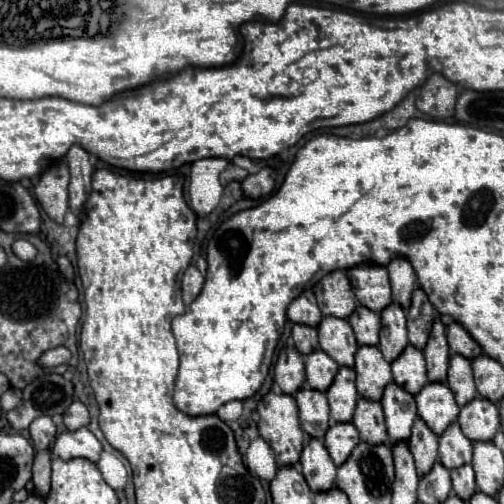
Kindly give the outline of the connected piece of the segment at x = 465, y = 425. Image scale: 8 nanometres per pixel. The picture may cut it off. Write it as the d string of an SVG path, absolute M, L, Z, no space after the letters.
M475 397L459 411L459 425L473 441L491 441L499 431L499 411L485 397Z

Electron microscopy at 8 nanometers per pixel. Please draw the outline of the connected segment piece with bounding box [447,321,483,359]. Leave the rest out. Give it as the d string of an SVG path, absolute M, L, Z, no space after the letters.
M457 321L449 323L449 327L447 327L447 341L449 341L449 347L451 347L453 353L461 353L467 359L473 359L473 357L483 353L481 345Z

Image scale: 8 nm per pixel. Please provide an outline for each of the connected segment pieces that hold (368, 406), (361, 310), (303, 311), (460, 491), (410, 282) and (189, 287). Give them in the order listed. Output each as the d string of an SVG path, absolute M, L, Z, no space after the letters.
M361 397L357 401L353 425L357 427L357 431L365 443L369 443L369 445L379 445L379 443L387 445L389 443L383 409L381 409L379 401L367 401Z
M357 305L355 313L351 313L351 317L349 317L349 325L353 327L359 345L377 345L379 343L381 317L375 311L371 311L363 305Z
M305 289L299 297L295 297L289 307L287 307L287 317L293 321L293 323L303 323L303 325L311 325L311 327L317 327L319 321L321 321L321 311L317 307L317 301L315 301L315 295L311 289Z
M461 465L457 469L451 469L451 481L453 481L453 493L463 501L467 501L477 491L471 465Z
M397 257L389 261L387 271L391 279L391 289L393 289L393 301L407 309L411 301L411 291L415 289L415 279L417 279L411 263L405 257Z
M189 265L183 275L183 303L185 305L191 305L195 301L195 297L203 289L203 281L205 281L205 277L197 271L197 267Z

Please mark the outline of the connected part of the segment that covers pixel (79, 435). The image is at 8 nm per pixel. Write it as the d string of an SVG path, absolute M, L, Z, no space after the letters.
M87 427L61 433L53 445L53 455L59 459L65 459L65 461L81 457L81 459L97 463L99 453L101 453L101 443Z

